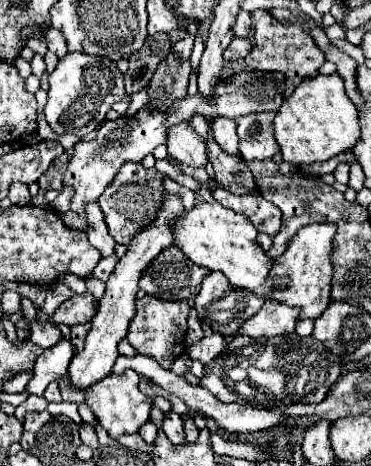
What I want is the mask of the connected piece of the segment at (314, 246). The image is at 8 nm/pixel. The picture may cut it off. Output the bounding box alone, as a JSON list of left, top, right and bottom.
[271,224,337,318]

